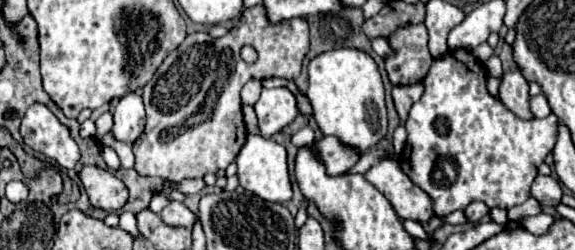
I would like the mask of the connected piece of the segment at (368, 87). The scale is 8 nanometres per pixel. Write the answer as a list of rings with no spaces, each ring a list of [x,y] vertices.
[[[341,48],[333,52],[325,52],[309,62],[309,88],[307,96],[313,106],[313,116],[319,130],[325,136],[337,136],[345,146],[355,146],[359,154],[367,154],[373,146],[377,146],[387,134],[387,110],[385,110],[385,88],[381,82],[381,74],[377,64],[365,52],[353,48]]]

